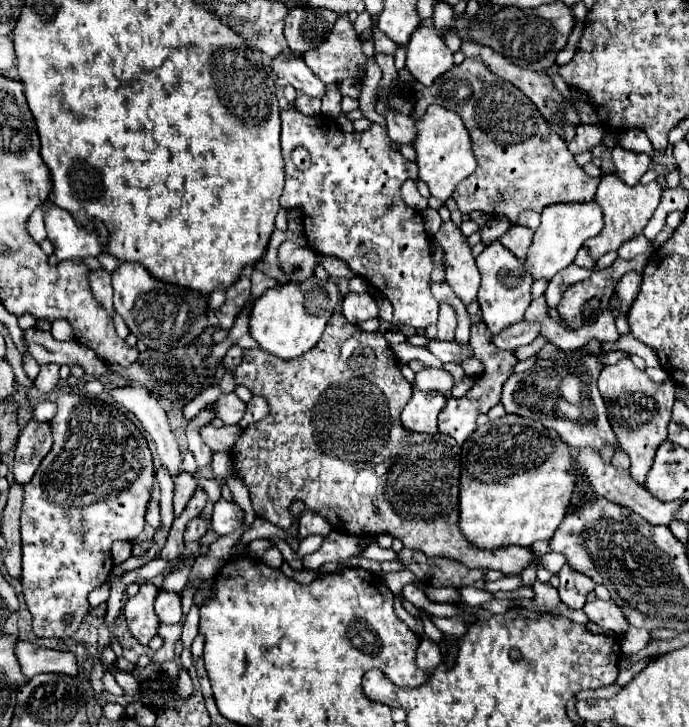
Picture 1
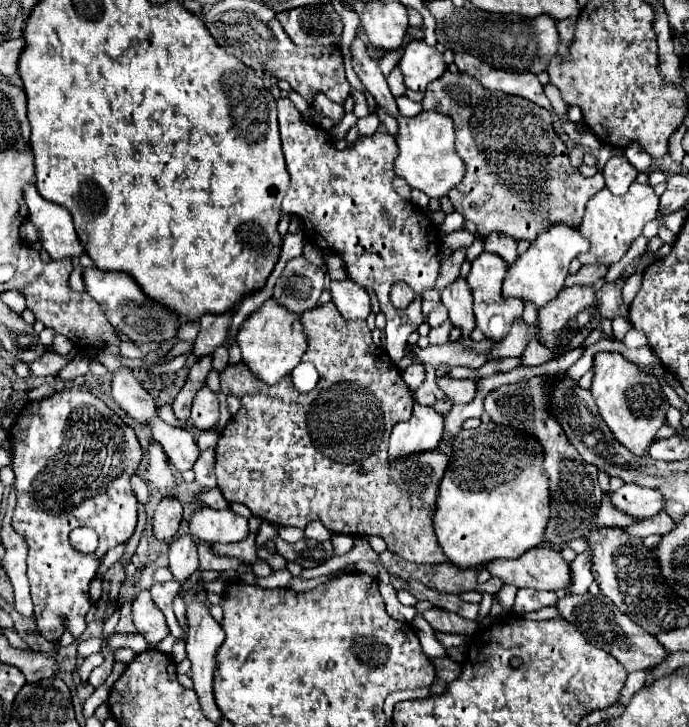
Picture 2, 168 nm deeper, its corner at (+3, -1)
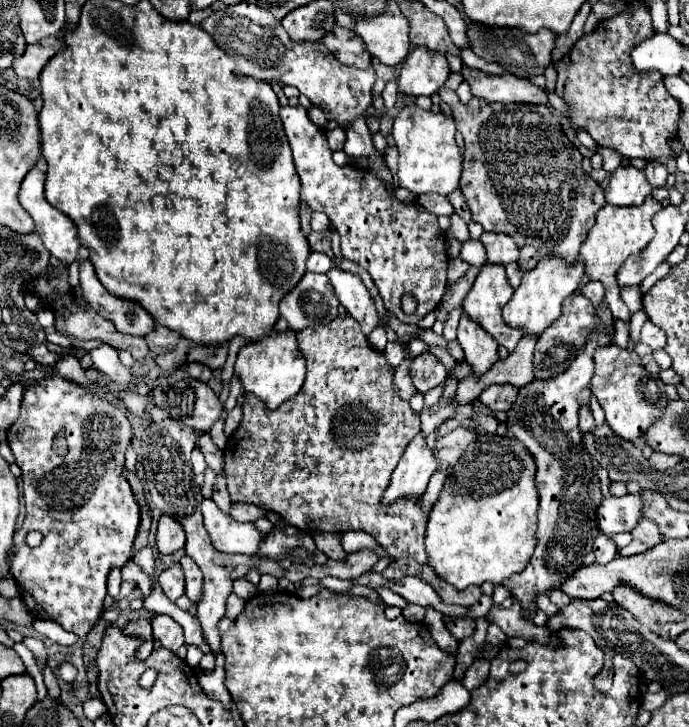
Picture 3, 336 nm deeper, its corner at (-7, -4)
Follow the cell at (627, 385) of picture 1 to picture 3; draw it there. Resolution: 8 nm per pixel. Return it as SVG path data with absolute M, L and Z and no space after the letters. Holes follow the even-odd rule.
M618 346L596 348L594 362L596 362L596 370L594 370L590 390L602 404L606 412L606 422L624 440L630 440L630 442L640 440L648 432L648 428L664 414L664 408L668 404L664 382L646 372L636 352L630 352Z

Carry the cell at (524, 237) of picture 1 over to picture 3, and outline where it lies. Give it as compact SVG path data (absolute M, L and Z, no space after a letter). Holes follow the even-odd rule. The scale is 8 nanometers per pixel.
M484 232L484 236L480 236L480 240L486 248L490 264L504 264L506 266L506 264L516 262L520 258L520 248L516 246L516 240L512 236Z

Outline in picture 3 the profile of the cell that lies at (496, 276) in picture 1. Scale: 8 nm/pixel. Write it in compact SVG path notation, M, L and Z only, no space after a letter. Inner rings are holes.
M484 264L482 270L480 270L480 274L478 274L478 278L476 278L476 282L472 284L468 296L464 298L464 312L466 312L470 318L474 318L480 326L484 326L484 330L486 330L500 346L504 346L504 348L510 350L510 352L516 348L516 344L518 344L520 338L522 338L522 330L520 330L520 328L510 328L510 326L504 322L504 318L502 318L502 308L504 308L504 304L512 298L512 292L514 292L514 290L512 290L512 286L510 286L510 282L508 282L508 278L506 278L504 266L500 266L500 264Z

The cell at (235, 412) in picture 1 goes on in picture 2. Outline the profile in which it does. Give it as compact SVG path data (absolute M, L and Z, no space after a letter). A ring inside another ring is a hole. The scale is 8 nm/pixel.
M204 385L198 389L194 401L192 401L192 423L196 429L204 431L218 423L220 411L218 411L218 397Z

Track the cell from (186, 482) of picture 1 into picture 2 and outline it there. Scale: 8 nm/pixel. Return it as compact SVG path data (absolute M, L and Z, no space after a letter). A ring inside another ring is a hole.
M162 499L154 511L154 535L166 543L172 543L178 535L182 521L182 503L178 499Z

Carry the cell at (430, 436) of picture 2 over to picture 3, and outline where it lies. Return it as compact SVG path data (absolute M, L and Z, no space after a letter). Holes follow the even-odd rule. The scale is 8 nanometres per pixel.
M416 434L406 446L396 470L392 472L390 486L384 492L384 504L406 496L420 496L436 468L436 450L426 446L426 438L422 434Z

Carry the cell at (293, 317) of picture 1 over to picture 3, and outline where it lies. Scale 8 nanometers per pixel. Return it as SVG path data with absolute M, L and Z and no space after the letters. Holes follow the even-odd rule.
M284 330L278 334L268 334L254 344L246 344L238 352L236 374L242 380L246 392L260 396L260 400L268 408L278 408L284 400L292 398L304 384L306 378L306 362L302 352L298 352L298 340L294 330Z

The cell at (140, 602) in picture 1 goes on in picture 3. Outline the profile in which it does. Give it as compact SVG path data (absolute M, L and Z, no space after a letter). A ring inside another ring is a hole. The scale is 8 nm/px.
M154 614L152 616L152 630L154 630L154 642L158 646L164 646L164 648L176 652L184 644L182 626L166 614Z

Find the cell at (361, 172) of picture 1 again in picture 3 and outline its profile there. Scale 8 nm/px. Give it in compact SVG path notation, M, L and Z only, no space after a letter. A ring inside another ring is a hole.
M284 106L280 110L280 118L292 148L296 172L302 180L302 204L328 216L330 224L340 234L344 258L368 270L386 310L402 322L418 324L440 304L448 288L448 254L438 218L420 204L400 202L388 192L388 184L374 172L352 164L334 164L326 136L310 122L306 108ZM406 292L418 300L416 314L412 316L406 316L400 308L400 298Z

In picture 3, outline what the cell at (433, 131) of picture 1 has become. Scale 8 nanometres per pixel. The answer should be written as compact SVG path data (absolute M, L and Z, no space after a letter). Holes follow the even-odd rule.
M404 106L394 120L392 136L398 148L398 180L412 194L436 192L448 196L458 188L462 174L462 152L454 140L456 122L444 112L424 112L418 106Z

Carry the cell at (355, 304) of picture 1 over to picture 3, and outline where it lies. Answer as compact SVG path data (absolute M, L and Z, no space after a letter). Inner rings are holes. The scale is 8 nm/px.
M332 268L326 276L330 278L330 284L334 286L334 292L340 304L346 308L346 312L352 318L360 322L362 332L368 336L380 324L380 316L378 316L374 298L370 296L360 276L338 270L338 268Z

